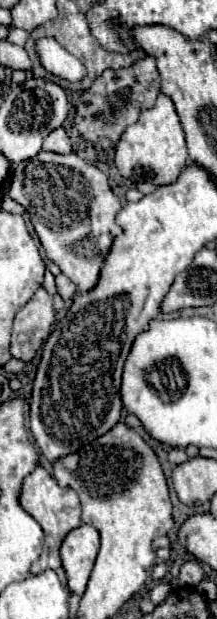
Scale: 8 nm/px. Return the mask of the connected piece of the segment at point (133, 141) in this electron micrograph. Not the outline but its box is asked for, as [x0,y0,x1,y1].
[115,93,187,187]

